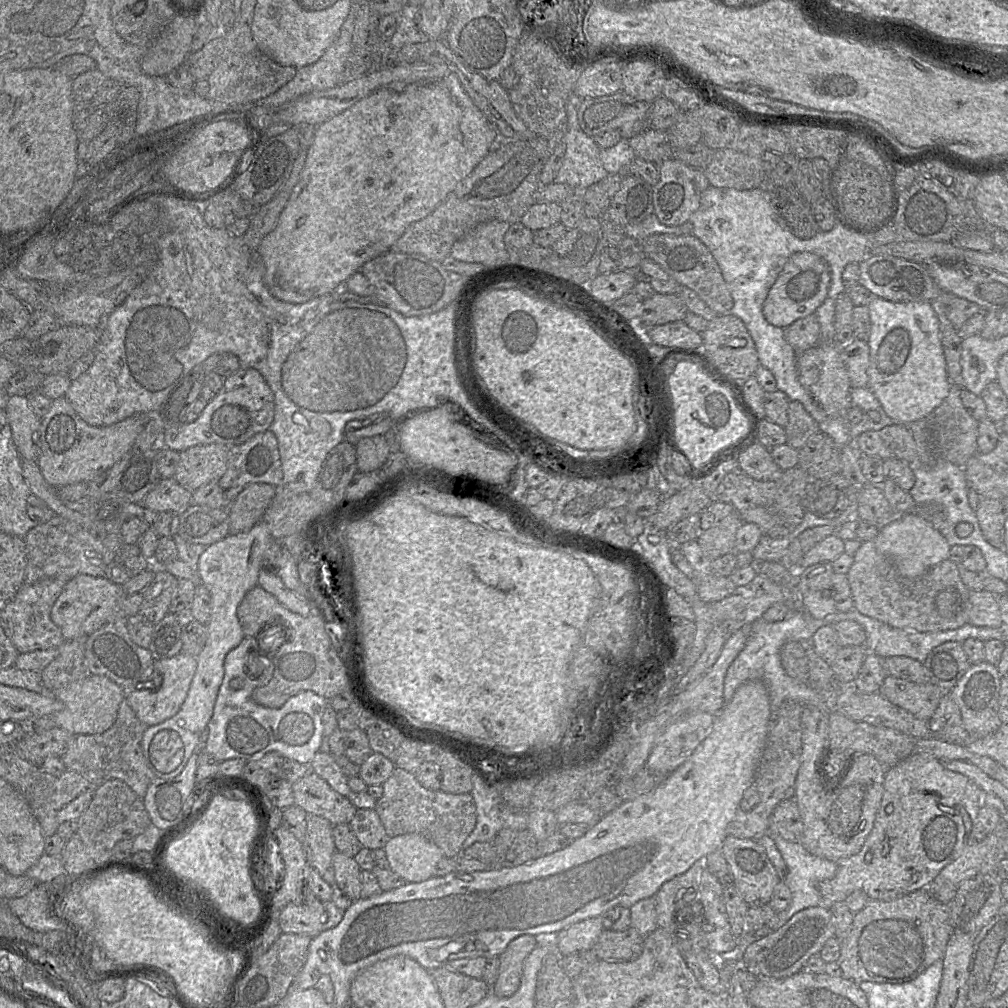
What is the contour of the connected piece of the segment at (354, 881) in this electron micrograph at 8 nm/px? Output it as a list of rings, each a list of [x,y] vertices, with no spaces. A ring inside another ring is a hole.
[[[336,851],[332,857],[335,870],[336,886],[343,890],[350,898],[361,898],[362,882],[361,868],[353,857]]]

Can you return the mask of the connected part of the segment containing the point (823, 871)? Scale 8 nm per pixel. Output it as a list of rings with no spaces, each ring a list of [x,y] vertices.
[[[769,834],[780,851],[788,869],[784,882],[792,893],[790,906],[779,912],[778,929],[782,927],[795,913],[814,906],[823,905],[823,899],[817,889],[818,883],[831,880],[837,872],[837,863],[827,859],[819,858],[810,854],[800,842],[791,842],[775,834]]]

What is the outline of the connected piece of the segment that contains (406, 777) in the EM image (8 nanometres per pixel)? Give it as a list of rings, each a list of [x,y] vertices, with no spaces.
[[[396,767],[382,784],[382,797],[377,799],[375,811],[389,837],[405,833],[420,833],[438,845],[446,857],[459,856],[463,844],[476,825],[477,809],[471,793],[452,794],[425,788],[414,773]]]

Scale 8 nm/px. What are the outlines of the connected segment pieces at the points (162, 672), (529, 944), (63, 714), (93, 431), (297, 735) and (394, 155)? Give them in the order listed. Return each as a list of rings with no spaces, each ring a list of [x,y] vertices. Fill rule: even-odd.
[[[183,652],[166,659],[155,660],[153,673],[147,681],[146,691],[126,692],[126,701],[137,718],[147,727],[154,726],[173,717],[186,699],[193,676],[197,668],[197,659]]]
[[[556,934],[522,935],[512,940],[499,956],[499,976],[491,987],[491,993],[507,998],[516,993],[521,984],[526,958],[541,942],[550,942]]]
[[[94,674],[51,694],[64,704],[61,711],[51,716],[55,726],[71,735],[93,735],[107,731],[114,724],[120,703],[125,699],[125,691],[118,684],[105,676]]]
[[[64,397],[52,400],[51,407],[40,421],[40,455],[36,461],[46,482],[54,488],[73,483],[89,483],[121,460],[130,450],[138,435],[143,431],[152,414],[137,414],[121,422],[94,427],[87,424]]]
[[[244,637],[241,643],[230,650],[224,661],[224,678],[220,686],[213,715],[208,723],[209,731],[205,751],[213,755],[219,762],[229,759],[256,760],[271,751],[277,751],[286,759],[295,760],[302,764],[310,764],[317,752],[320,751],[324,737],[323,715],[329,700],[312,692],[304,691],[289,698],[280,708],[267,708],[252,700],[253,691],[266,685],[272,678],[274,664],[265,655],[255,638]]]
[[[454,72],[437,81],[408,84],[401,91],[389,88],[378,89],[340,114],[316,126],[299,181],[293,188],[276,227],[263,238],[257,249],[265,266],[264,284],[269,293],[281,301],[302,304],[341,289],[346,280],[356,271],[359,271],[365,262],[389,251],[410,224],[430,215],[449,193],[454,191],[458,184],[474,170],[479,162],[492,151],[499,139],[496,129],[473,103]]]

